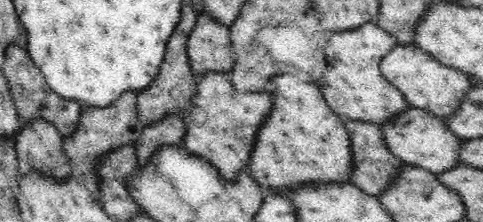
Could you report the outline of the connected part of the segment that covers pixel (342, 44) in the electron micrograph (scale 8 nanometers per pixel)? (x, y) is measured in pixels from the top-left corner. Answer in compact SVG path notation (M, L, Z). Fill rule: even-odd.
M375 22L364 23L354 30L334 32L326 41L324 52L329 67L323 79L319 79L315 85L321 89L327 106L342 118L343 123L363 121L383 125L395 119L395 114L411 109L405 96L379 70L379 63L385 59L384 55L397 44L397 39Z

